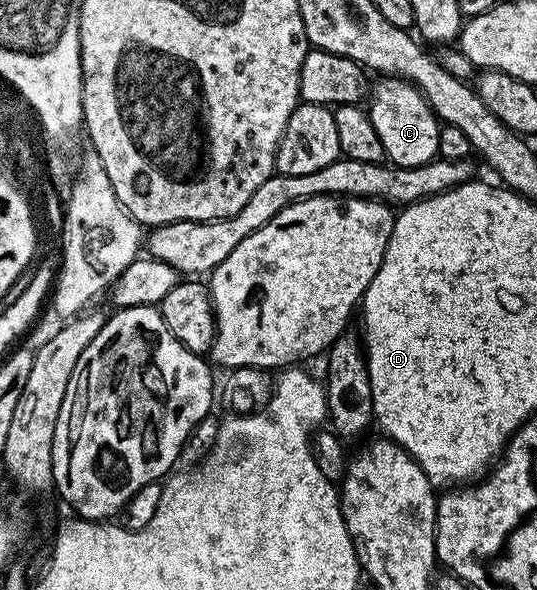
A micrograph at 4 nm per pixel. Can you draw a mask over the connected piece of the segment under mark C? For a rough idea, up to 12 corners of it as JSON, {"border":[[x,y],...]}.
{"border":[[381,77],[367,103],[394,167],[438,158],[441,127],[421,90]]}

